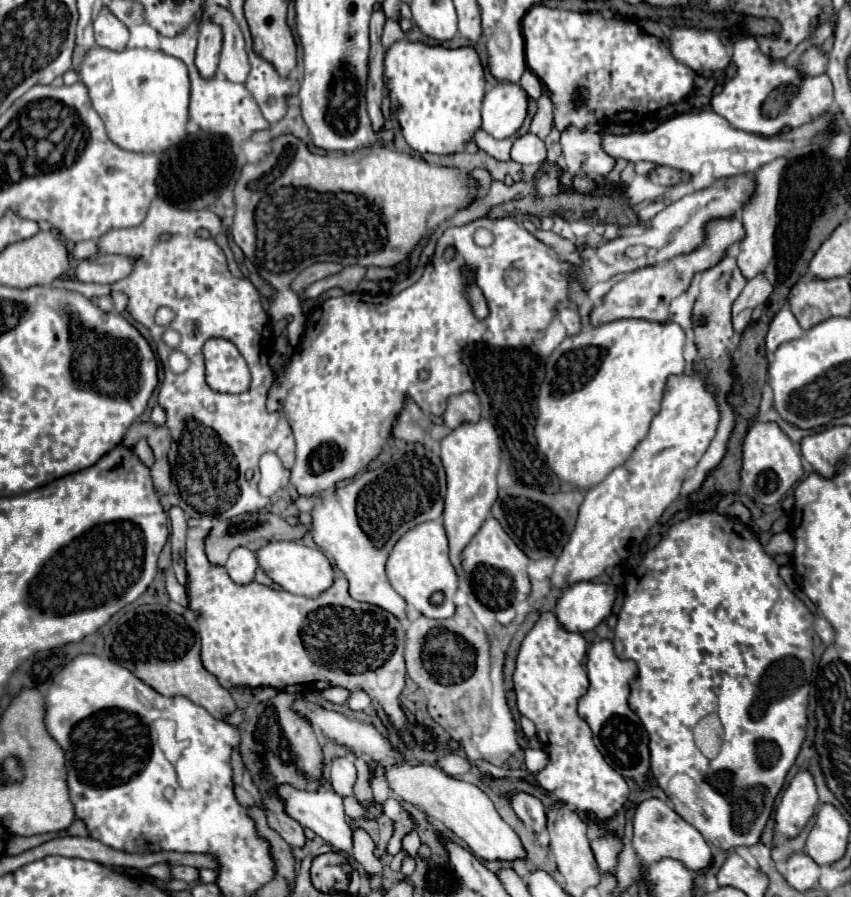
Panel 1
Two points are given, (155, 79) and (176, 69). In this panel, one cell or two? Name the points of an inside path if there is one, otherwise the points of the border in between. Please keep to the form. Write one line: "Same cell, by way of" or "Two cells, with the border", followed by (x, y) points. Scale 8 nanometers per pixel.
Same cell, by way of (166, 83)

